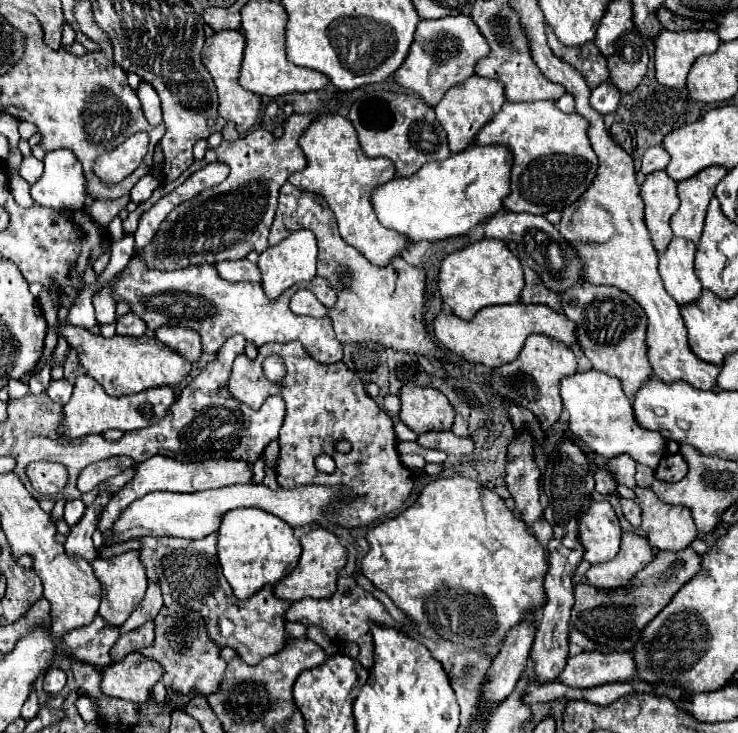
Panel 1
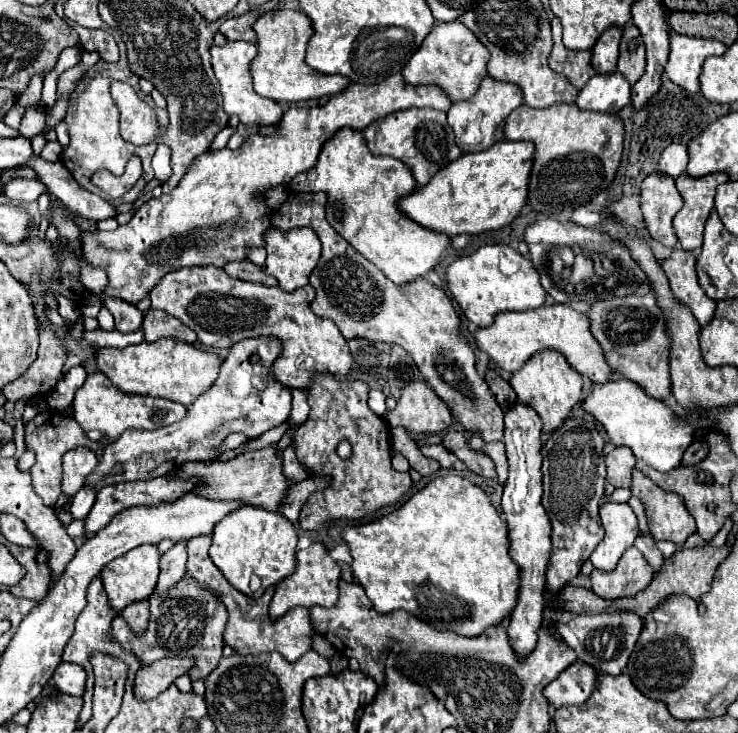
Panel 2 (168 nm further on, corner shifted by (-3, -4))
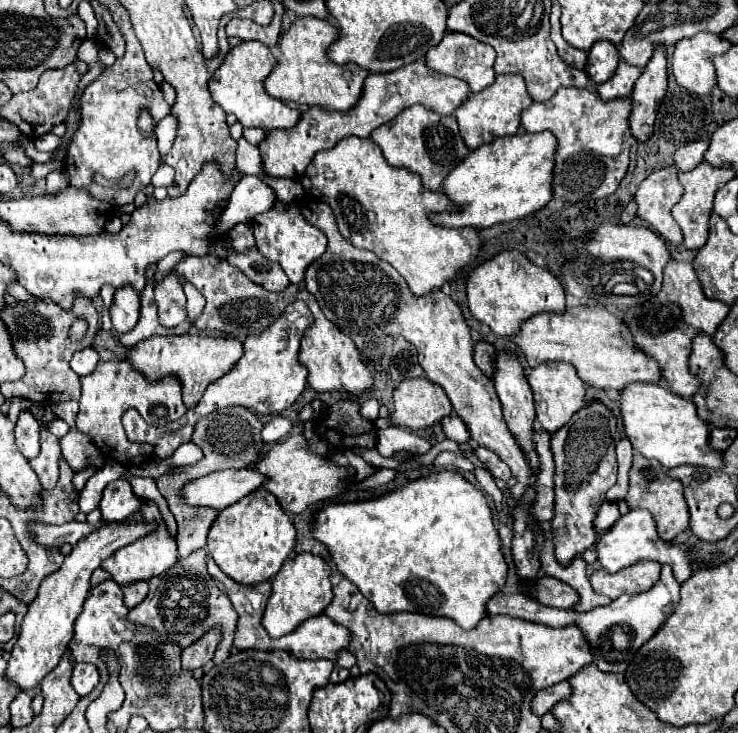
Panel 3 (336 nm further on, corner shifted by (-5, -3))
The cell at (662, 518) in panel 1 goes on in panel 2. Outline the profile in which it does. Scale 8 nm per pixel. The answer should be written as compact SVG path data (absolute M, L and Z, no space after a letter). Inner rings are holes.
M637 467L631 471L629 489L645 505L653 539L665 539L681 545L691 533L695 533L695 519L687 511L683 499L677 493L665 491L659 485L655 485Z

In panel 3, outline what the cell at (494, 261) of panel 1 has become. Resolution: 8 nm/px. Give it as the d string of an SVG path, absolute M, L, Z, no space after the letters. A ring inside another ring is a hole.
M503 250L483 264L475 266L467 276L467 302L475 320L487 324L497 336L513 336L519 324L539 312L563 312L565 292L557 276L535 266L519 250Z

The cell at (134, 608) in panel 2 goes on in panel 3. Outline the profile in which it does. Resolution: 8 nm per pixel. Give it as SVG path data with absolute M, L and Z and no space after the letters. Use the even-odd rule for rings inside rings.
M137 582L137 584L131 584L127 588L123 588L123 594L125 594L125 604L127 608L135 608L137 604L141 604L147 596L147 582Z

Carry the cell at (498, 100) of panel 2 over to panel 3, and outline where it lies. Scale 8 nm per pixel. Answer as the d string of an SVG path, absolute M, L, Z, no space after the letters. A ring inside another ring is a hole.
M503 74L503 76L497 76L489 88L477 94L471 94L453 114L457 118L465 144L471 150L475 150L483 144L491 144L495 138L503 138L519 132L519 124L521 124L519 114L531 104L533 100L525 90L525 80L519 74Z

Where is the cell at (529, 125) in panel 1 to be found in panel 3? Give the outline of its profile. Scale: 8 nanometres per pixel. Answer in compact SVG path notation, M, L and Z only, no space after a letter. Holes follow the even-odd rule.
M559 88L549 102L531 104L521 114L525 132L549 130L557 138L555 168L553 168L553 198L569 204L599 200L617 190L629 166L629 98L615 98L609 102L599 100L587 88Z

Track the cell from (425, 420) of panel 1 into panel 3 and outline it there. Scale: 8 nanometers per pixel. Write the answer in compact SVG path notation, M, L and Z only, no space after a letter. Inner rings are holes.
M427 378L403 380L395 390L395 410L389 418L377 418L377 428L405 426L409 430L431 428L453 412L445 390Z

